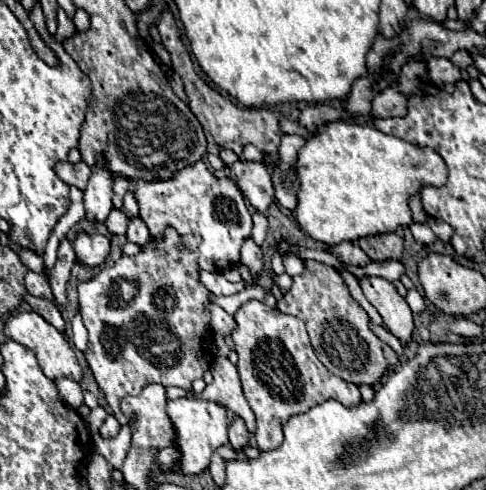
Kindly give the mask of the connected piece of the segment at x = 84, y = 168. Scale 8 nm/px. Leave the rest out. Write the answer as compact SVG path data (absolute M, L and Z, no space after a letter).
M65 161L65 163L57 163L57 173L67 185L75 185L77 189L83 191L91 177L91 167L83 161L79 161L79 163Z

